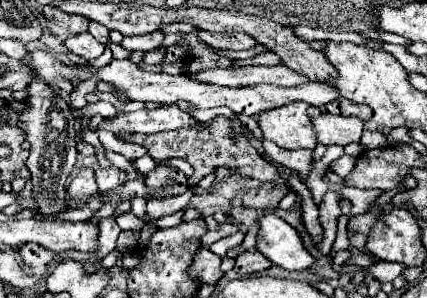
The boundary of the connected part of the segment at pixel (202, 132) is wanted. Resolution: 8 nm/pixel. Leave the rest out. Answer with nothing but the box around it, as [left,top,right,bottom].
[124,117,278,185]

